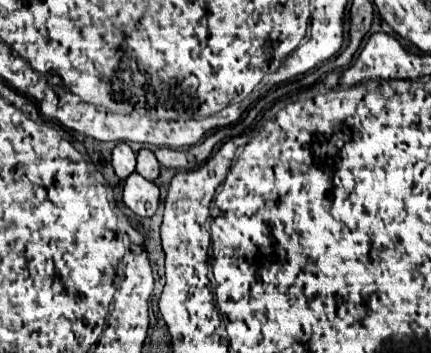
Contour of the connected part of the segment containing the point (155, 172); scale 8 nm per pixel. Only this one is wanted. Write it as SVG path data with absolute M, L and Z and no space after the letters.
M149 148L137 150L137 172L147 180L155 180L159 176L159 162Z

